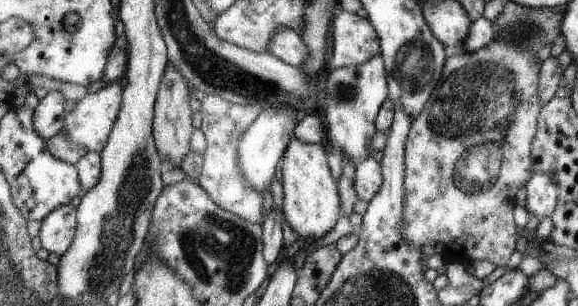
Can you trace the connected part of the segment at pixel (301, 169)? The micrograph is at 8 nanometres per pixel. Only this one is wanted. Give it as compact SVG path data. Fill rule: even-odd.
M291 138L283 154L283 216L292 230L299 235L300 243L309 243L325 236L339 220L342 200L337 194L337 182L331 176L327 162L327 150L323 143L305 144L299 138Z

